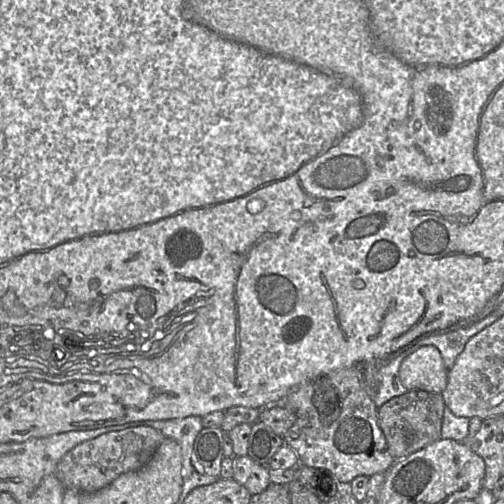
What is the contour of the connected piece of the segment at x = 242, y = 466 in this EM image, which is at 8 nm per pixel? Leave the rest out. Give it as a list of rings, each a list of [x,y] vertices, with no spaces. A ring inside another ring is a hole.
[[[233,456],[233,479],[243,485],[251,495],[266,490],[270,484],[267,466],[259,464],[249,456]]]

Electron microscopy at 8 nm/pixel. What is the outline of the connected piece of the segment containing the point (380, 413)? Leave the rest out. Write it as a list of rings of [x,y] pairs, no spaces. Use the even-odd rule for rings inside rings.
[[[408,390],[393,397],[377,410],[378,424],[385,436],[388,451],[395,460],[403,459],[441,439],[441,428],[446,405],[441,393]]]

